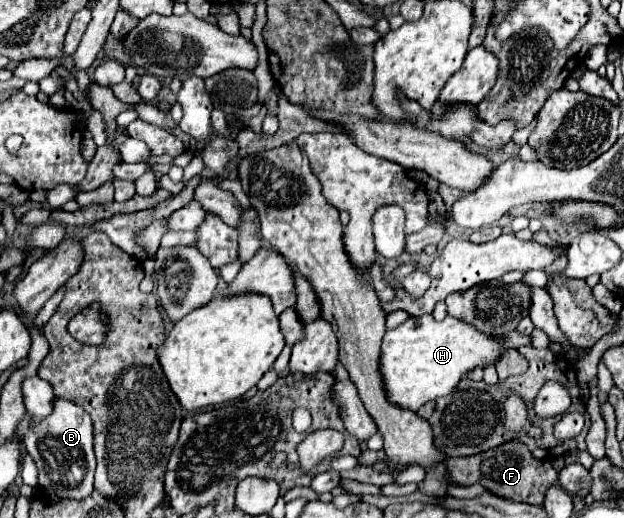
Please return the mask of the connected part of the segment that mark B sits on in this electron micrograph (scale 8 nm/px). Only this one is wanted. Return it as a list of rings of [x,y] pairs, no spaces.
[[[56,398],[54,412],[40,420],[38,424],[30,424],[30,416],[24,416],[16,426],[18,436],[22,436],[22,444],[26,452],[34,458],[38,466],[38,486],[46,492],[56,492],[60,498],[76,498],[82,500],[90,496],[94,490],[94,470],[96,458],[92,450],[92,420],[82,408],[70,404],[68,400]]]

